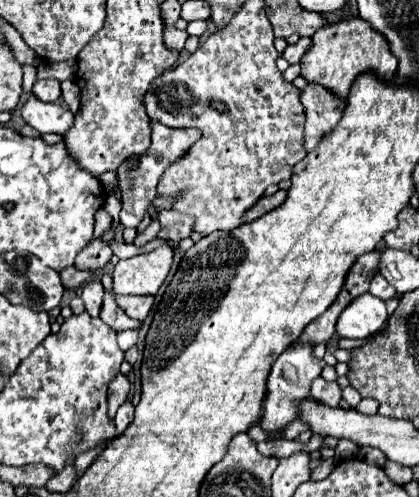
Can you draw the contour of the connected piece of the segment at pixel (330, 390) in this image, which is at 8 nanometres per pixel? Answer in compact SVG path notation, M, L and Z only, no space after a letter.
M316 378L312 382L312 390L310 390L310 400L314 402L320 402L320 404L328 404L332 408L338 406L342 398L342 390L336 382L328 382L324 378Z

